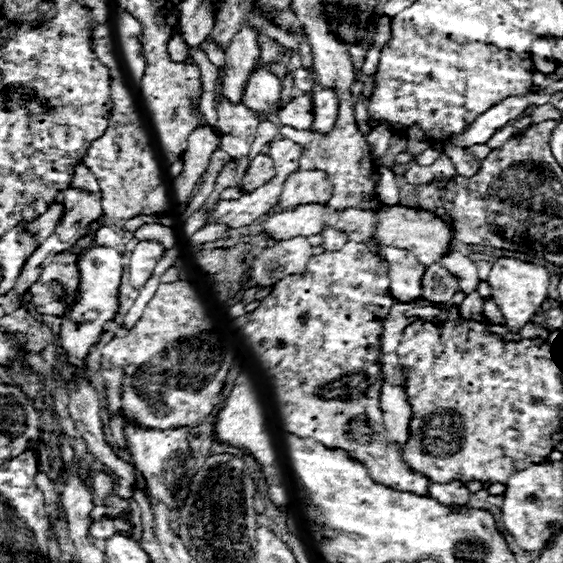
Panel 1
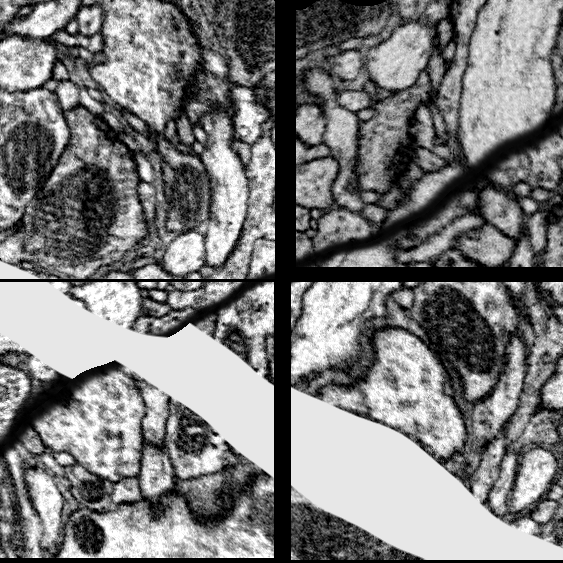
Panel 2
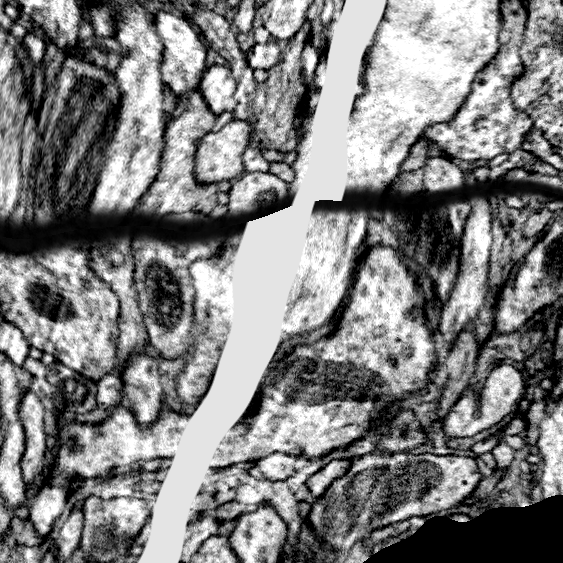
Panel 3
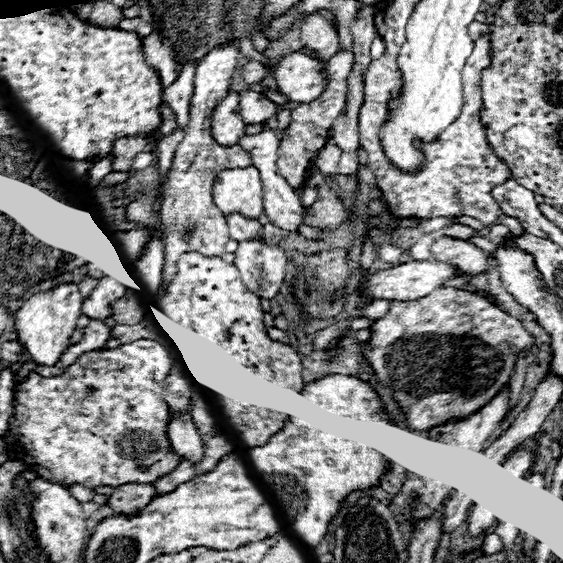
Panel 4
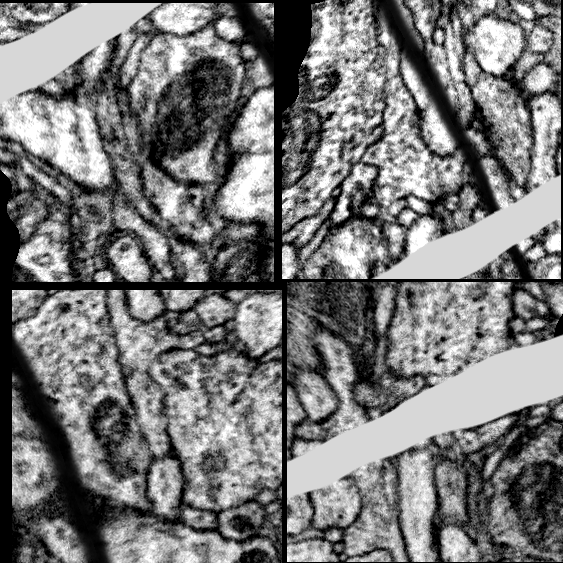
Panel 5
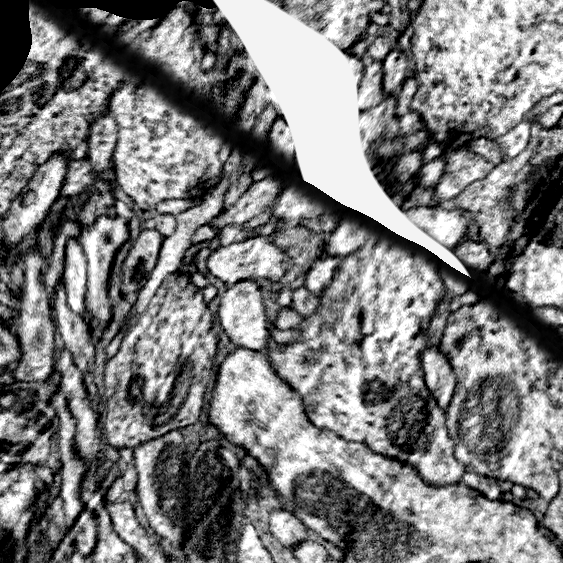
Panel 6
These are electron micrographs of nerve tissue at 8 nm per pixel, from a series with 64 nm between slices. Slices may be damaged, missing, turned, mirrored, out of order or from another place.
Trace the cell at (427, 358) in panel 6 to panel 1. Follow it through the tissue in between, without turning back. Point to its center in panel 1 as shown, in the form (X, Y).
(398, 411)

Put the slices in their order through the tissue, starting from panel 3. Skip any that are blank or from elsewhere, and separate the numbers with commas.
3, 2, 5, 4, 1, 6

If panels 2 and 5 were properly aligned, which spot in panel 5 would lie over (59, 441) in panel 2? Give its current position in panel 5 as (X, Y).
(268, 476)

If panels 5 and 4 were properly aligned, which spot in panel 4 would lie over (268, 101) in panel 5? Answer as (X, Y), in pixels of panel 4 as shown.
(346, 386)

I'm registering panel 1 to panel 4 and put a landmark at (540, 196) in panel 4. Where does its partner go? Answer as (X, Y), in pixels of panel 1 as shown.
(58, 199)

